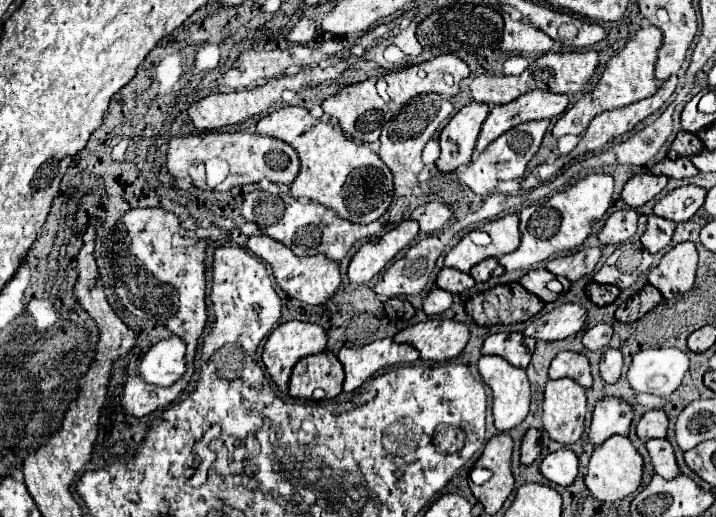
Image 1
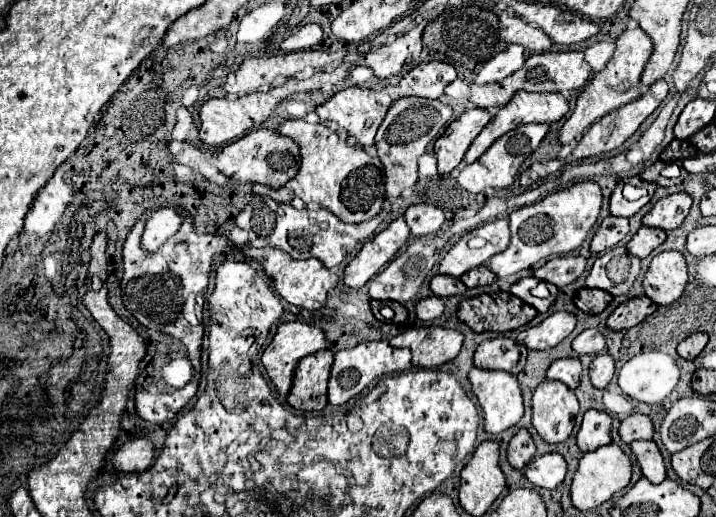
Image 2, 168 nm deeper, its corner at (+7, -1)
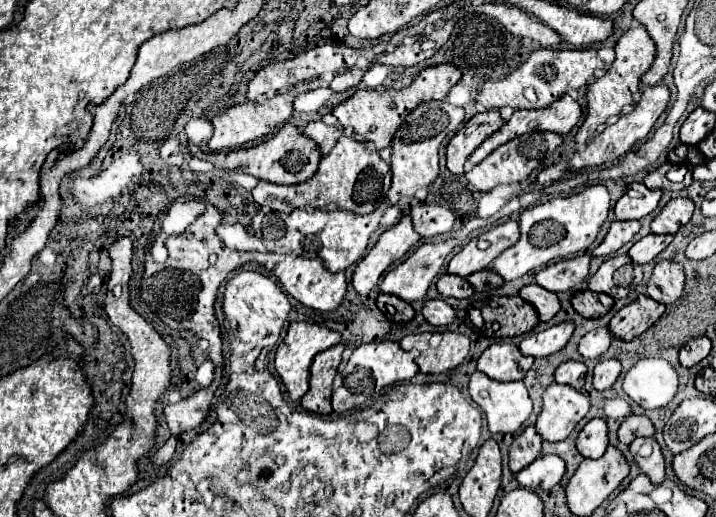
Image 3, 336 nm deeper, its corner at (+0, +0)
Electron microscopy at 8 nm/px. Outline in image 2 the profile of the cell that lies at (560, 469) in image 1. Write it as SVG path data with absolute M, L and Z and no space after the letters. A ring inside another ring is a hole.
M547 453L541 455L533 461L529 461L527 469L525 469L525 477L537 485L537 487L545 487L545 489L553 489L557 487L567 473L567 463L559 453Z

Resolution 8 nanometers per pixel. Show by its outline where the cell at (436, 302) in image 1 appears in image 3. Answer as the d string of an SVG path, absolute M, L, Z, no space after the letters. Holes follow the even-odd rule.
M438 298L438 300L428 300L428 302L424 304L422 314L424 314L424 318L426 318L430 324L434 324L434 326L450 324L450 322L454 320L454 316L456 316L454 308L452 308L450 304L446 304L442 298Z

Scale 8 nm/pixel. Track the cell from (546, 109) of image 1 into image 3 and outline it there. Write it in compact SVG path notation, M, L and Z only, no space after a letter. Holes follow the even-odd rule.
M562 94L562 98L558 98L556 102L552 102L546 108L516 110L512 114L512 118L508 122L504 122L504 126L500 130L496 130L480 148L476 148L468 160L472 164L480 164L498 146L506 144L508 140L512 140L516 136L532 132L532 130L540 130L540 132L548 130L548 132L556 132L556 134L566 134L576 126L580 116L582 116L582 112L580 112L578 102L568 94Z

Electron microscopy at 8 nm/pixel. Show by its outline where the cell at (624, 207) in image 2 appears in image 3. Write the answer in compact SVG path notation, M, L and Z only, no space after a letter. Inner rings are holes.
M632 184L630 188L636 188L640 194L638 196L630 196L628 192L616 202L614 212L618 220L640 220L644 216L648 216L660 202L662 190L648 190L640 184Z

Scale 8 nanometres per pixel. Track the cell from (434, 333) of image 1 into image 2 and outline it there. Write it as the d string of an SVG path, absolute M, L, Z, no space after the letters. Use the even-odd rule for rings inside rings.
M445 327L409 329L391 339L393 347L407 347L413 351L411 363L421 369L439 367L459 355L463 335Z

